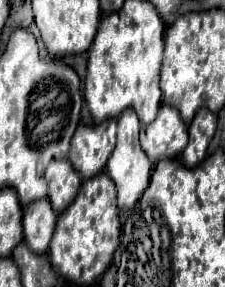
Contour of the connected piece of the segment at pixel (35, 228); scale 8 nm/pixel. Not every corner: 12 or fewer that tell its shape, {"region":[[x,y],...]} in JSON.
{"region":[[48,199],[24,207],[24,241],[46,253],[56,225]]}

